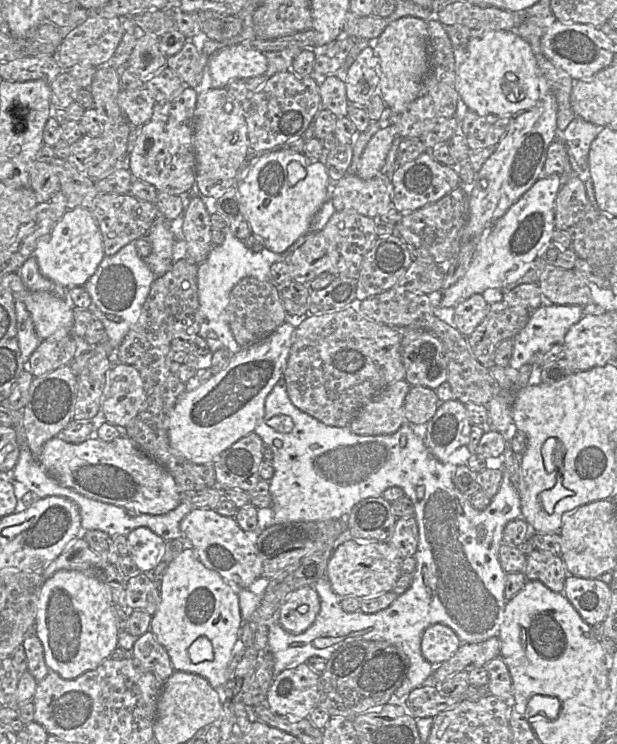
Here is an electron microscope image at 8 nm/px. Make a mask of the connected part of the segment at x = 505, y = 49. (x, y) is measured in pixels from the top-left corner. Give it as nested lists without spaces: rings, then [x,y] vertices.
[[[488,30],[455,50],[455,87],[468,110],[512,118],[539,101],[539,67],[530,45],[512,30]]]

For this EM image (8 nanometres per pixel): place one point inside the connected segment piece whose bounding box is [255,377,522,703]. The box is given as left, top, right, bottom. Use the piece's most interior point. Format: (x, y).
(321, 472)

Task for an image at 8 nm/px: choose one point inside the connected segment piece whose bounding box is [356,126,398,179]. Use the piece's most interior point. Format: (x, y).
(372, 161)

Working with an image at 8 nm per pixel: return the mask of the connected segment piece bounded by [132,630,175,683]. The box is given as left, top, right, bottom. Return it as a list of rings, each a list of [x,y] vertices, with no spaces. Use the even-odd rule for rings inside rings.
[[[151,630],[136,640],[132,657],[162,683],[165,683],[175,671],[166,649],[157,641]]]

